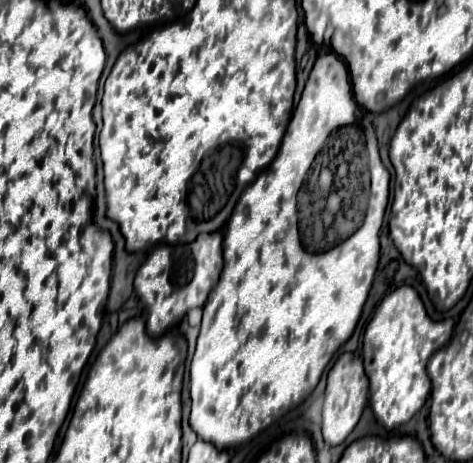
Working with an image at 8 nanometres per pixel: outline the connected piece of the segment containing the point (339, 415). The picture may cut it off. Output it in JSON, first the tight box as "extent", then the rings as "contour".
{"extent":[322,352,368,446],"contour":[[[344,352],[338,356],[338,360],[328,372],[326,398],[324,398],[324,408],[322,408],[322,434],[328,446],[338,446],[346,440],[346,436],[358,424],[366,402],[368,402],[368,378],[364,376],[362,358],[356,354]]]}

